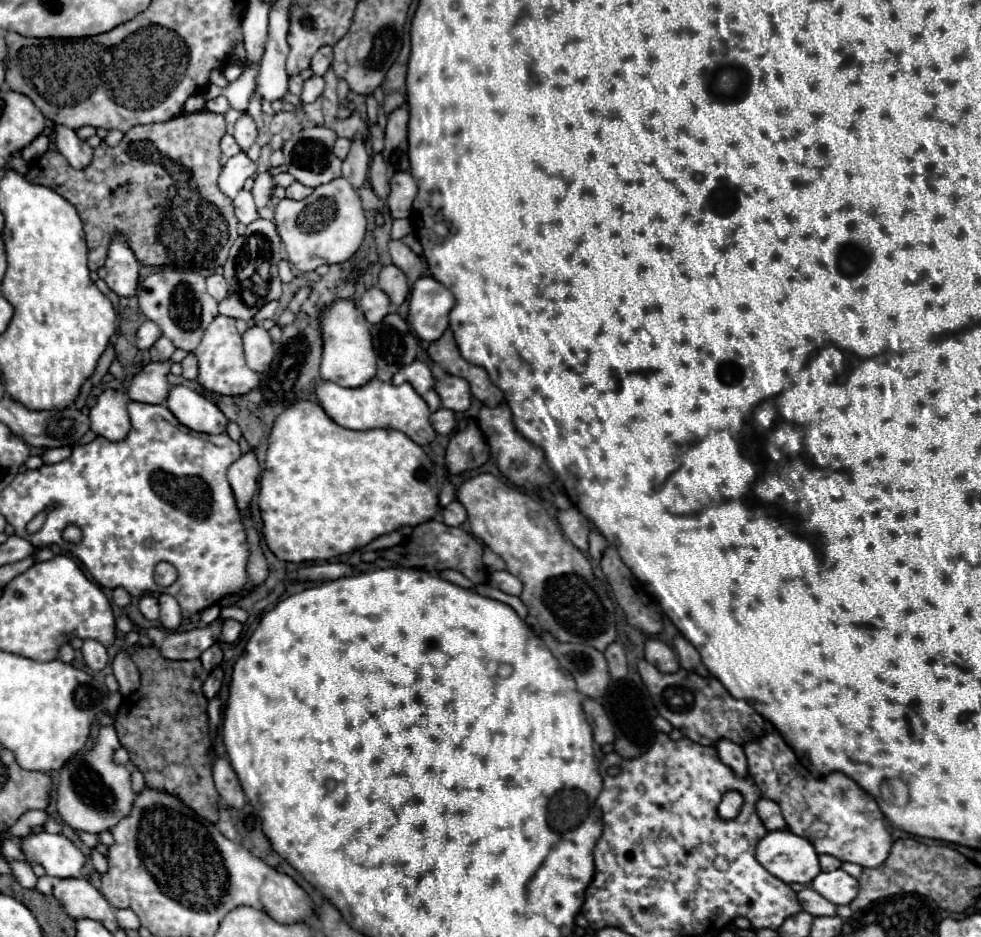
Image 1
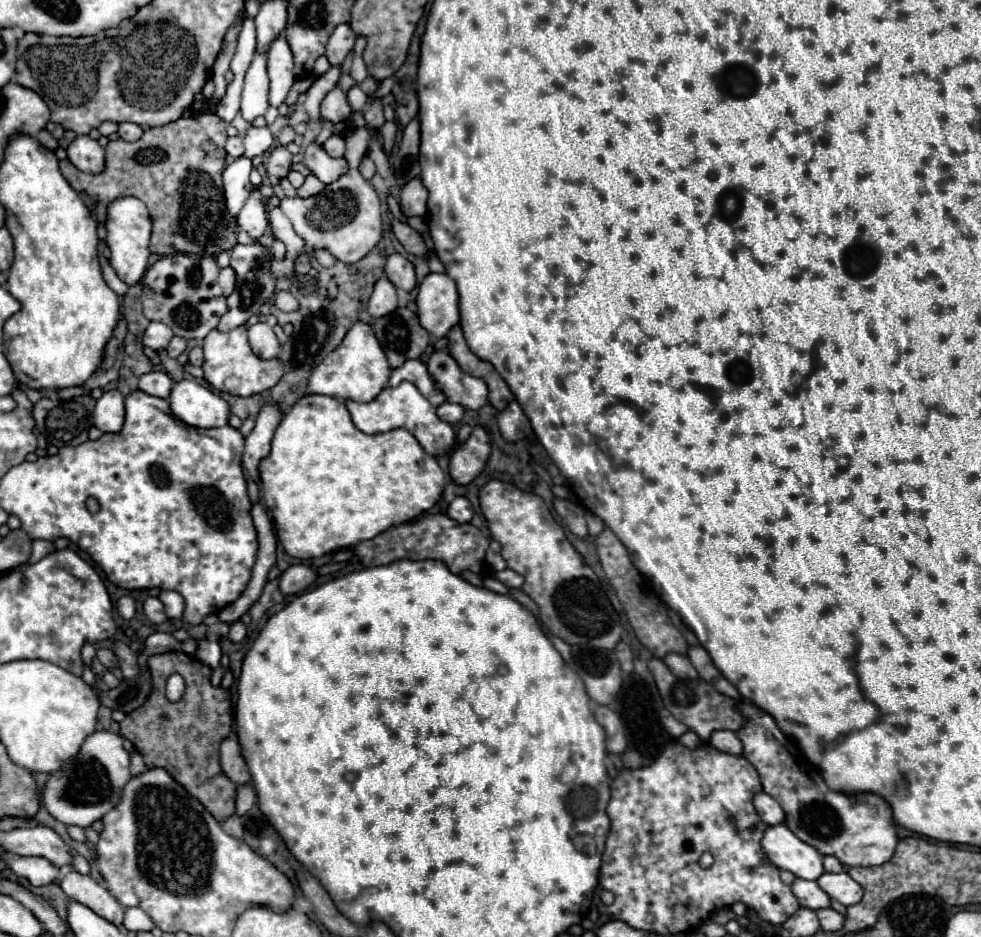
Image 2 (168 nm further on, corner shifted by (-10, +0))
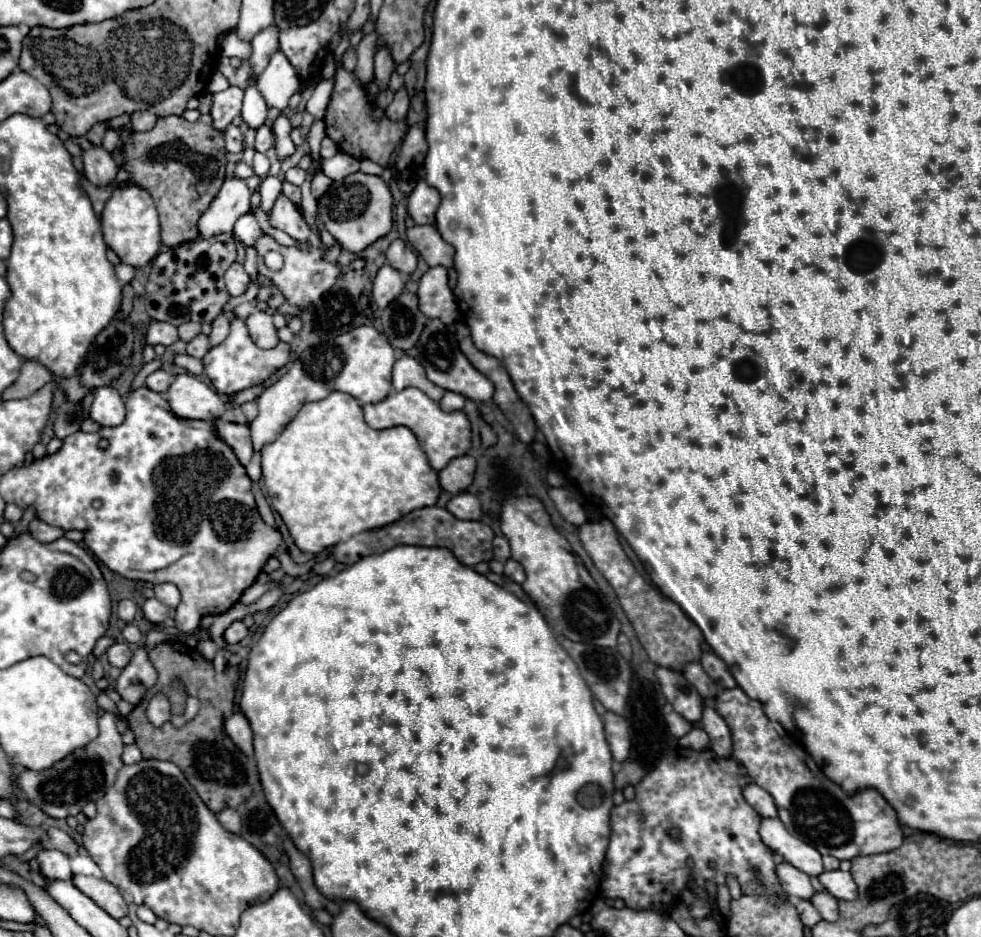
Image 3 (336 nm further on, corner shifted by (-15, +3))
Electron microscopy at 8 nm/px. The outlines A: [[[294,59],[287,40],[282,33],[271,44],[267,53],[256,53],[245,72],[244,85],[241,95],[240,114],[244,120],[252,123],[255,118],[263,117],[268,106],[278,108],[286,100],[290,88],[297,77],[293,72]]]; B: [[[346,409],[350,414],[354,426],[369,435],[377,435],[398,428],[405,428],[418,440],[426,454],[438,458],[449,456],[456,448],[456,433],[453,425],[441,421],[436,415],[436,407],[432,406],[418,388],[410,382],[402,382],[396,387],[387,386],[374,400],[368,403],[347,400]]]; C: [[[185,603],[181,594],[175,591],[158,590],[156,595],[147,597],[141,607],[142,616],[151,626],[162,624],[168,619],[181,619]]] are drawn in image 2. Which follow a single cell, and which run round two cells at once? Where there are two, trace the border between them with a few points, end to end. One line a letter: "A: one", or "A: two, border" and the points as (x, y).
A: two, border (267, 53), (266, 72), (269, 104)
B: one
C: two, border (156, 595), (163, 605), (163, 612), (169, 618)

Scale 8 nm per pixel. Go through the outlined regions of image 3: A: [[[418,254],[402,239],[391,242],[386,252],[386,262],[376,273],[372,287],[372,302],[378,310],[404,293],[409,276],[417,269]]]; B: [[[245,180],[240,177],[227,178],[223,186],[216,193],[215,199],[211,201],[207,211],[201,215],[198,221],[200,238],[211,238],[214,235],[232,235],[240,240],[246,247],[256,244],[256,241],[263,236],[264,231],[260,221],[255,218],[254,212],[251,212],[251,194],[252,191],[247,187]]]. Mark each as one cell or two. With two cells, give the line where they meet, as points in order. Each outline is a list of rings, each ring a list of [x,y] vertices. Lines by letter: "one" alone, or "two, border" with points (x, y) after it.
A: two, border (386, 261), (396, 268), (407, 277)
B: two, border (250, 212), (245, 212), (234, 223), (234, 233)

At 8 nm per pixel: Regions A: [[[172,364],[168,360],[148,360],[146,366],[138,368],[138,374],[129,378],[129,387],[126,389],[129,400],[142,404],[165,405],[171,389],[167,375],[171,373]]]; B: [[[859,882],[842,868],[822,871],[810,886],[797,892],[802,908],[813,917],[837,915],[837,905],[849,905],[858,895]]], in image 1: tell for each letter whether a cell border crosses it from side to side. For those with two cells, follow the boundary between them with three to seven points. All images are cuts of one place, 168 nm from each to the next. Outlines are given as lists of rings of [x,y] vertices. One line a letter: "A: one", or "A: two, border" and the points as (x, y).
A: one
B: two, border (809, 886), (829, 901), (837, 904)

